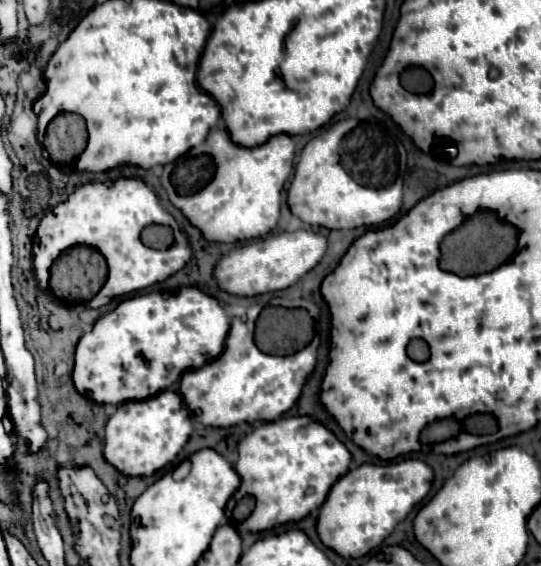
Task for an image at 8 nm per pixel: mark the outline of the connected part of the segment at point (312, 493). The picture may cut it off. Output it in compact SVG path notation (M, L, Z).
M286 415L256 427L238 443L238 455L234 467L242 483L228 501L228 515L242 497L252 495L256 507L244 524L249 532L254 533L300 521L312 513L324 503L330 487L350 469L352 463L346 445L326 425L308 415Z

